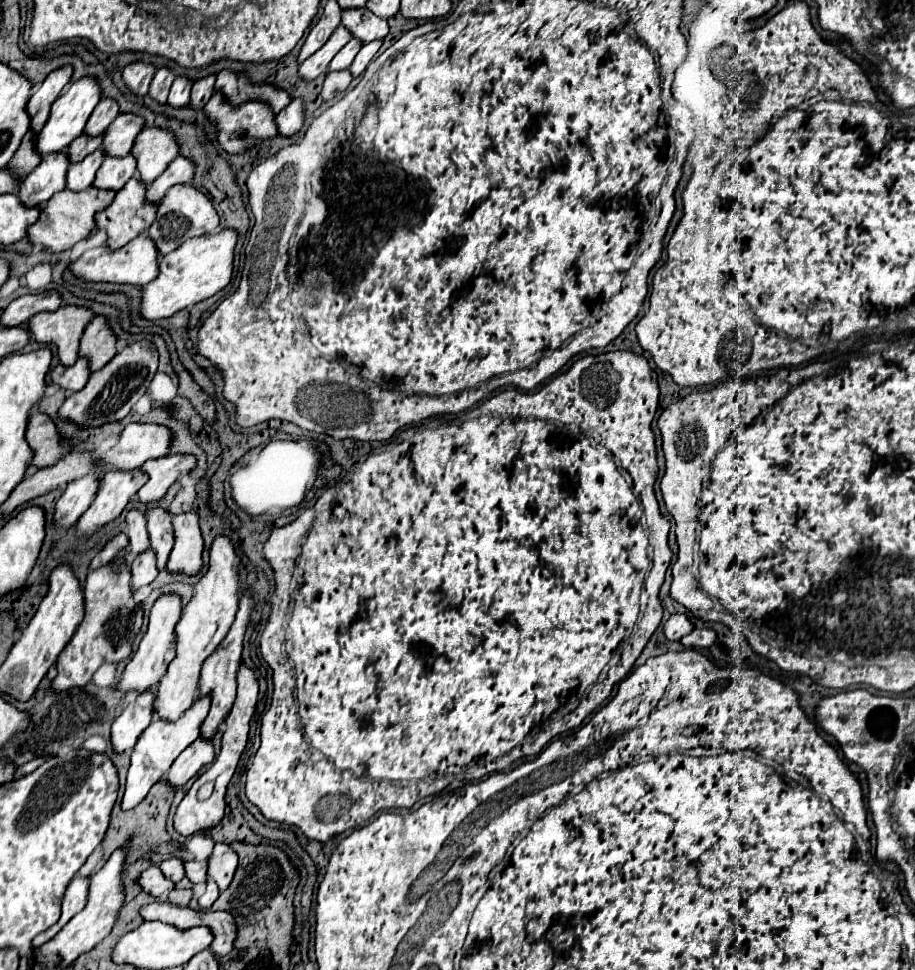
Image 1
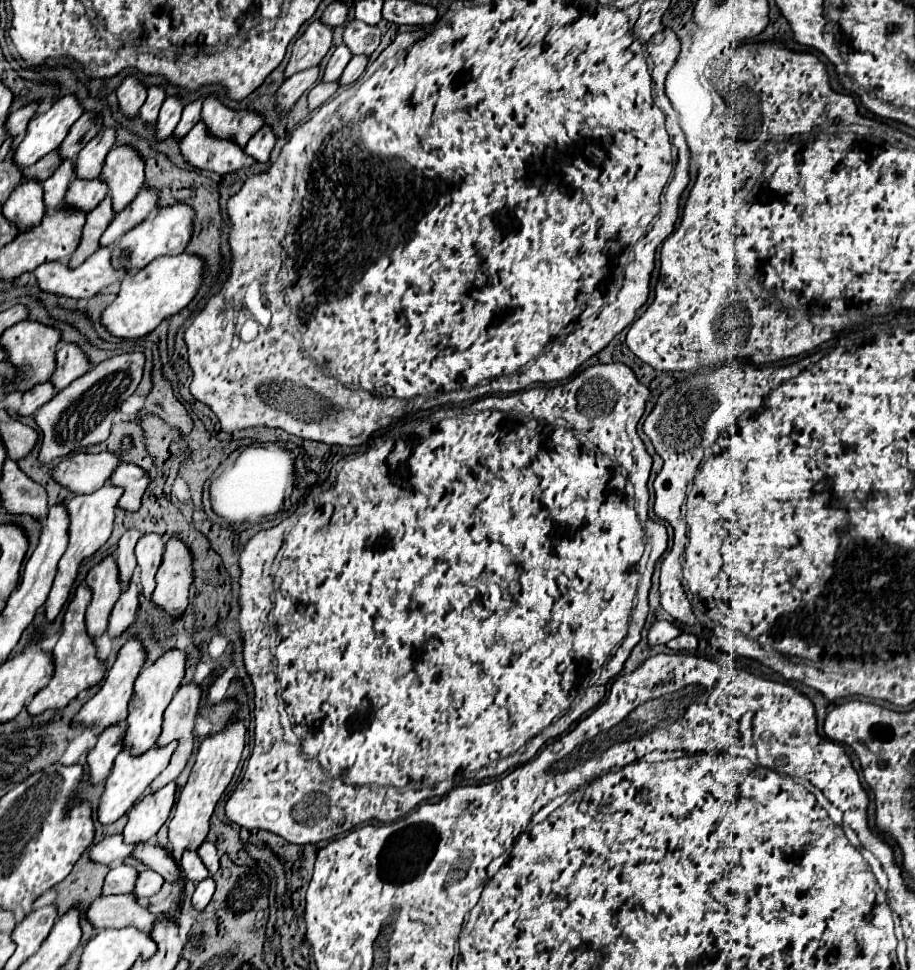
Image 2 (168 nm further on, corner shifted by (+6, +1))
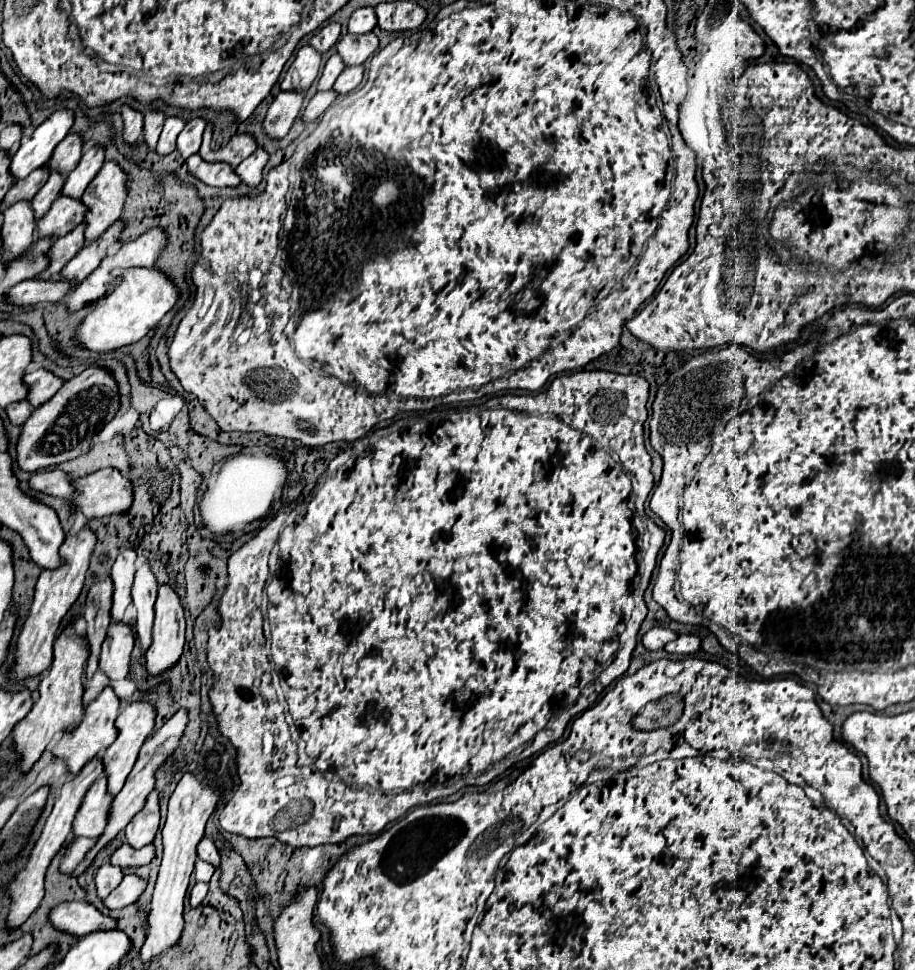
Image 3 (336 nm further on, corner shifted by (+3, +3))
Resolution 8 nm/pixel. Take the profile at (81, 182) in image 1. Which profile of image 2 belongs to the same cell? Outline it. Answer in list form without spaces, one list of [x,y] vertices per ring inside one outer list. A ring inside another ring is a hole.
[[[66,159],[56,169],[56,173],[42,183],[46,211],[52,211],[52,209],[62,205],[62,195],[66,195],[66,187],[70,185],[72,179],[74,179],[74,161]]]

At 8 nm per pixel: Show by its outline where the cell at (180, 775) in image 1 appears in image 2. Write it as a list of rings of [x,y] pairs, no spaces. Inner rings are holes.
[[[170,781],[166,787],[154,793],[148,789],[144,797],[128,813],[130,819],[122,833],[124,841],[136,843],[152,839],[168,819],[170,809],[174,805],[174,795],[176,795],[176,781]]]

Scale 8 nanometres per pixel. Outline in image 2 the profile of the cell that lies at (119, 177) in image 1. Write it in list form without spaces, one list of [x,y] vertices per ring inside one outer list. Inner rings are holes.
[[[74,179],[68,187],[68,193],[64,197],[66,207],[92,211],[104,197],[106,197],[106,183],[102,179]]]

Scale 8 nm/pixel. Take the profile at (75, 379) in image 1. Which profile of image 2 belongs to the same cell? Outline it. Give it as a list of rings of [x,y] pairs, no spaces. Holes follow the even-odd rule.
[[[50,381],[34,385],[32,389],[28,389],[28,391],[24,393],[24,397],[22,397],[22,407],[18,409],[18,413],[22,413],[22,415],[32,415],[32,413],[36,413],[36,411],[38,411],[44,403],[48,403],[56,393],[58,393],[58,389],[56,389]]]

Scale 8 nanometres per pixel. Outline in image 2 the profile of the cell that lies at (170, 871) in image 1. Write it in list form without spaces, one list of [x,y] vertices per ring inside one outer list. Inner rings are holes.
[[[146,869],[140,873],[138,877],[138,883],[136,883],[136,891],[134,891],[134,897],[136,899],[148,899],[152,897],[154,893],[160,891],[160,887],[164,885],[164,877],[152,869]]]

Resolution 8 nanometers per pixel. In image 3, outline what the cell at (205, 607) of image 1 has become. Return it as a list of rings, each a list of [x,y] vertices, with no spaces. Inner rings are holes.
[[[145,701],[131,703],[119,713],[119,717],[115,721],[115,725],[117,725],[117,739],[105,753],[101,753],[103,773],[107,777],[107,789],[109,789],[111,795],[117,795],[121,791],[127,775],[131,773],[131,769],[133,769],[133,765],[137,761],[141,745],[145,743],[147,735],[153,731],[153,721],[155,721],[155,709],[149,703],[145,703]]]

